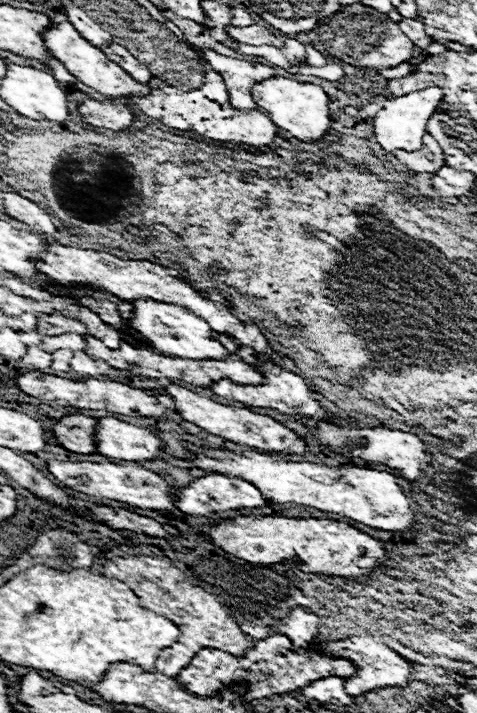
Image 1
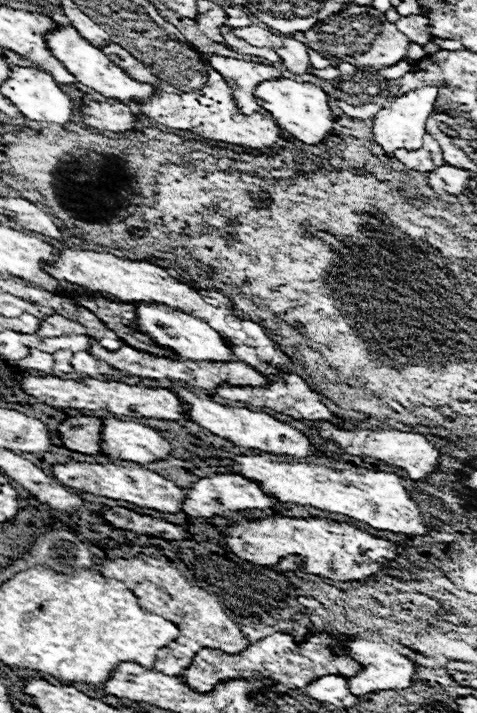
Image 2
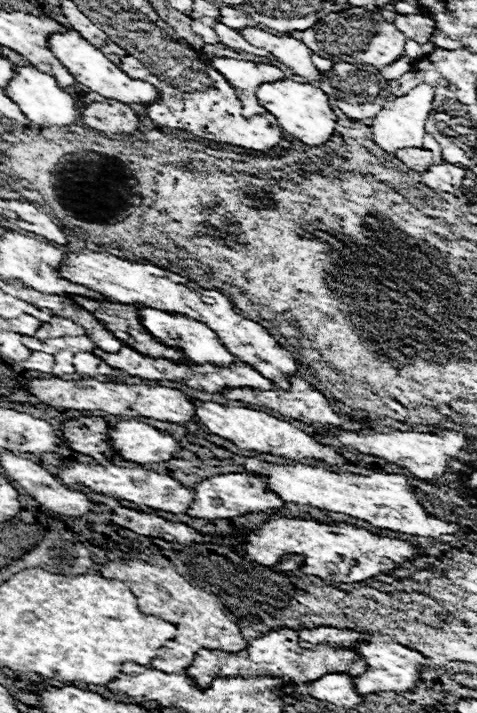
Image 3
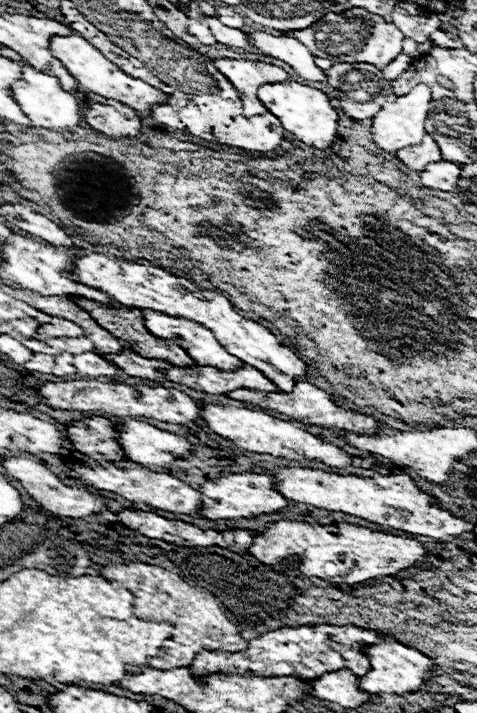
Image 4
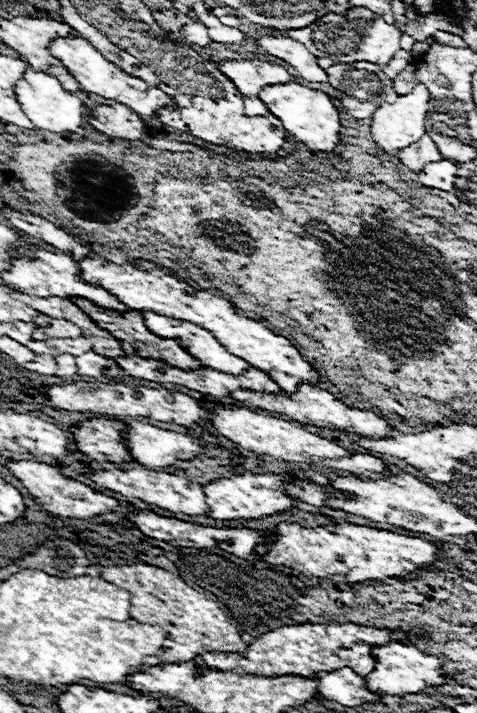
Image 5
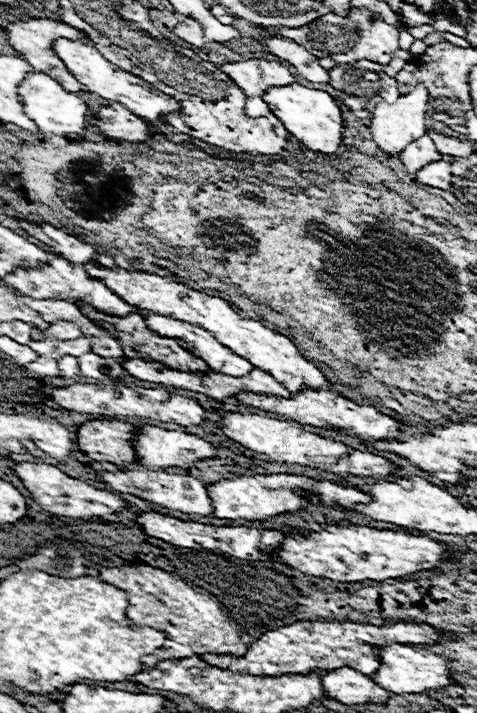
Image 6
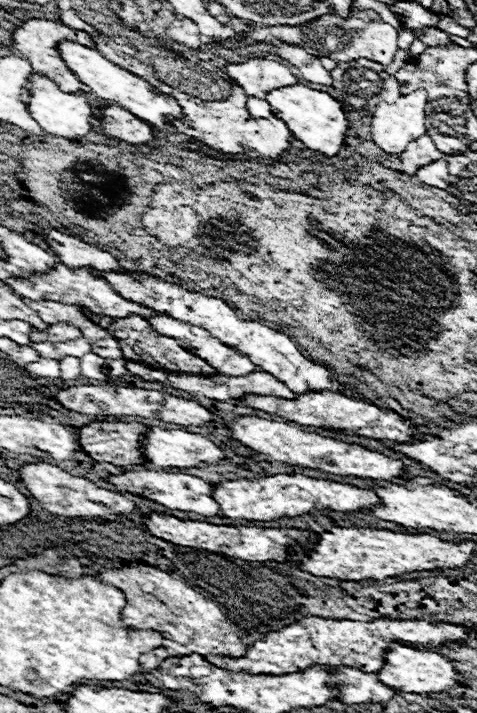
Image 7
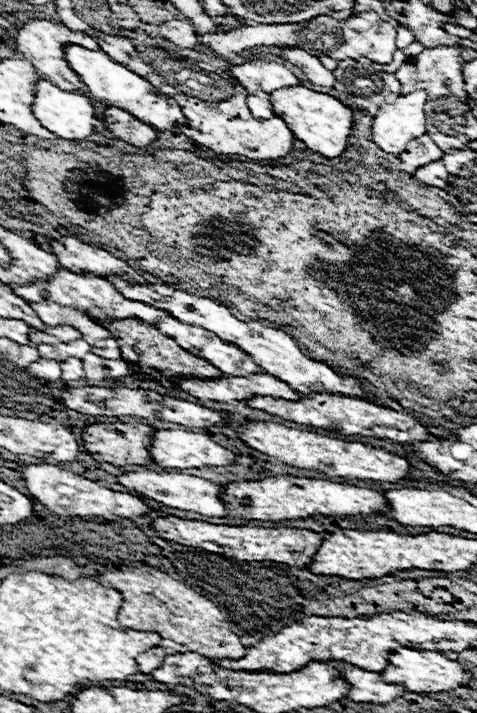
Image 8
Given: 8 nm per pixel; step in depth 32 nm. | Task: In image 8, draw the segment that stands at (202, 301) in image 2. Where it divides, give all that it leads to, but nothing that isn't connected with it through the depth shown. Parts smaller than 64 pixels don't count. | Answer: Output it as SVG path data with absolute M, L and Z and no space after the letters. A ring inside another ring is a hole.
M144 274L144 276L146 276L144 284L130 284L128 280L124 280L120 276L108 276L108 282L128 300L136 300L136 302L144 302L144 304L162 308L178 320L208 328L218 338L236 344L248 356L252 356L252 360L262 370L272 372L272 376L278 376L280 380L284 380L290 388L294 388L300 394L304 394L304 392L344 392L344 396L366 396L362 386L354 378L342 378L330 366L306 358L300 352L300 348L296 346L296 340L290 338L286 332L268 328L260 322L242 322L236 316L232 316L228 306L224 306L222 302L216 302L216 300L204 298L204 296L196 296L196 294L188 294L188 292L174 288L174 286L162 282L160 278L154 278L150 274Z

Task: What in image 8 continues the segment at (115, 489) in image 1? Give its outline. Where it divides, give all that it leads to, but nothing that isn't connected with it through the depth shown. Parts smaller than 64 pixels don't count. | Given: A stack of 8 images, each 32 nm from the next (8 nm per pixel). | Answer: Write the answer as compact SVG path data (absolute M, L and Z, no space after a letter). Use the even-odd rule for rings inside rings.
M144 470L144 472L128 472L128 474L122 474L122 476L116 476L116 484L122 484L128 490L134 490L140 496L152 498L152 500L156 500L156 502L160 502L168 508L196 512L196 514L202 514L202 516L224 518L224 504L218 500L218 492L220 492L222 484L214 484L214 482L208 482L208 480L198 478L198 476Z

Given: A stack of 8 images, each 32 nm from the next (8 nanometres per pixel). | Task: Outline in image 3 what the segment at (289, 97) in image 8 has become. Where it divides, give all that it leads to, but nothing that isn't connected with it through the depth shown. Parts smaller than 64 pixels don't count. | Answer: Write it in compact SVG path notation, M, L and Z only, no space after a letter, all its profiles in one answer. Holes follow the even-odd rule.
M294 80L264 82L256 90L256 98L288 134L292 134L294 138L302 140L308 146L324 146L334 134L336 114L328 104L328 96L312 84L300 84Z

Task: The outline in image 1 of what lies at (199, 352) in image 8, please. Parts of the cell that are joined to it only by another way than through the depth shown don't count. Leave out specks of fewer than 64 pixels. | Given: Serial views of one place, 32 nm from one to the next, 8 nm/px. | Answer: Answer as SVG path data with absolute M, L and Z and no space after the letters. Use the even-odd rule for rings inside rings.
M152 298L132 300L132 306L134 306L132 318L126 324L128 332L122 336L132 336L138 340L144 340L154 350L168 354L168 356L184 356L184 358L192 358L192 360L214 360L216 356L228 356L226 348L220 342L210 338L210 332L212 332L210 326L202 318L188 312L186 308L182 308L178 304L158 302Z

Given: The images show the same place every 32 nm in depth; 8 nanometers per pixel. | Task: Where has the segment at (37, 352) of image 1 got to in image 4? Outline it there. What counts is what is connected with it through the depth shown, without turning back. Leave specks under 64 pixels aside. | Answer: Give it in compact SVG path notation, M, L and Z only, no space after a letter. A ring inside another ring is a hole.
M34 354L32 360L24 364L28 372L40 372L40 374L52 374L54 370L54 356L50 354Z

